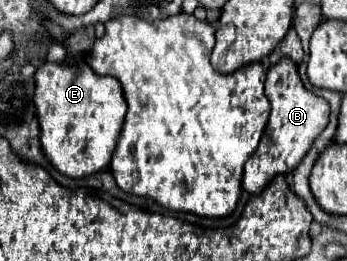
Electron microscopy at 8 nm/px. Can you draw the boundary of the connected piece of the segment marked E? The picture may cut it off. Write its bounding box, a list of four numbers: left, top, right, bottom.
[33,62,127,178]

